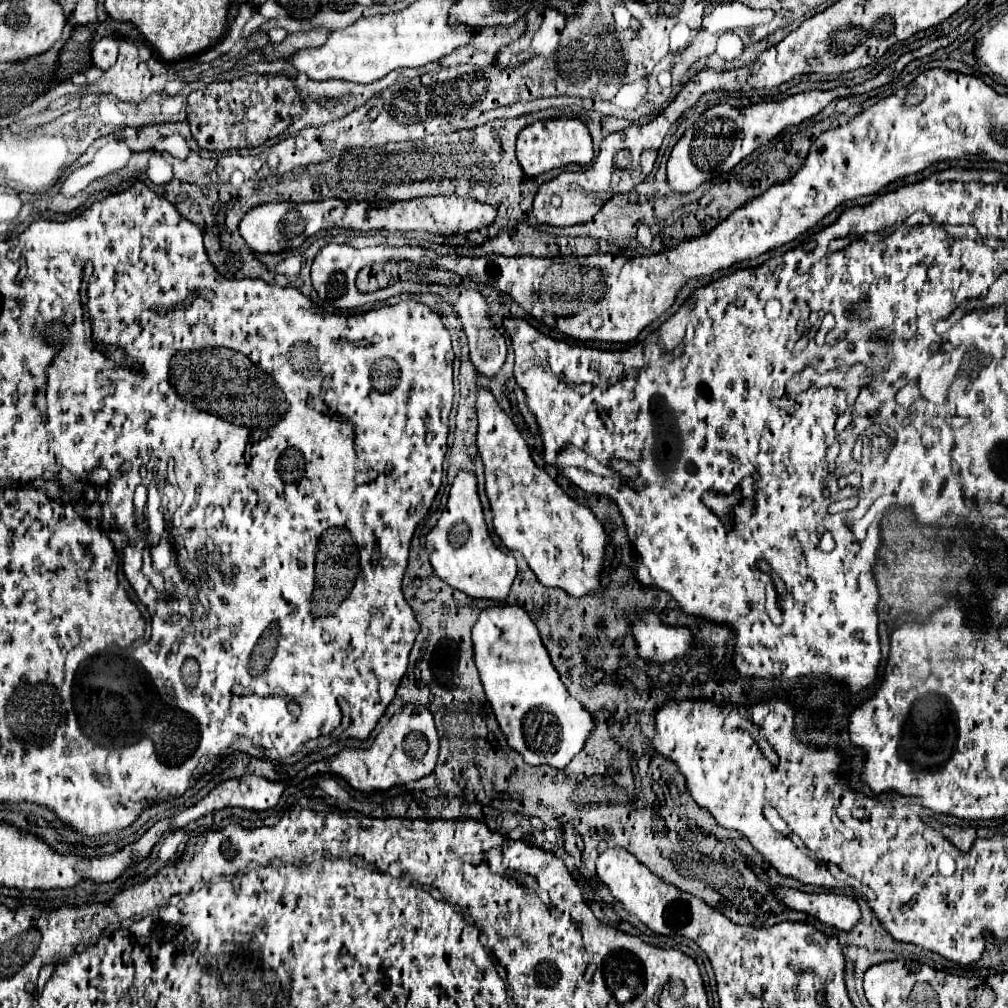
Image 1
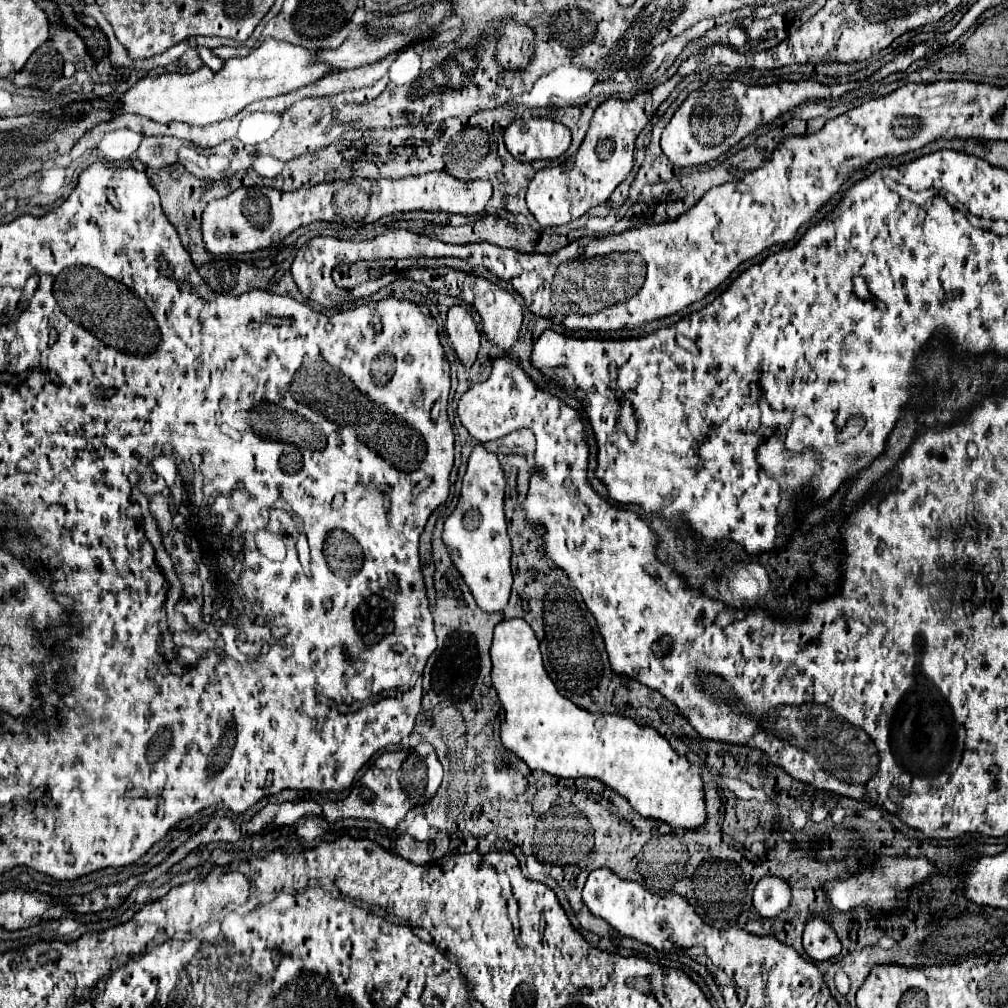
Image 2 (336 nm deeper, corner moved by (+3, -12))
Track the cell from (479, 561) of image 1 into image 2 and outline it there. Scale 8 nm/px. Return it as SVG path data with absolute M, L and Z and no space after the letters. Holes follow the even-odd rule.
M481 443L473 449L463 477L459 503L445 521L443 543L449 555L471 589L477 605L487 611L503 611L511 593L511 539L507 535L507 521L503 513L505 501L505 475L495 453L487 451Z

